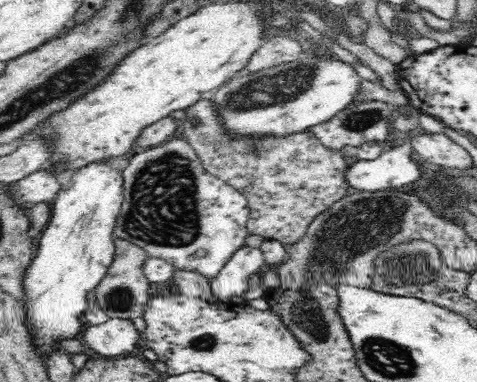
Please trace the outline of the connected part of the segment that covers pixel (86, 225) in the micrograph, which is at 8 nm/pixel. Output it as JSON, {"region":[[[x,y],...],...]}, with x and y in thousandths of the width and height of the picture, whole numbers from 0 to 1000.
{"region":[[[245,424],[220,429],[187,429],[178,442],[166,442],[149,461],[145,476],[126,487],[107,534],[105,568],[99,592],[82,623],[78,665],[61,683],[46,723],[50,770],[50,846],[63,874],[63,901],[71,921],[88,942],[103,942],[103,927],[132,921],[128,895],[168,885],[178,853],[174,822],[184,809],[182,775],[187,759],[199,762],[229,707],[241,670],[239,607],[243,571],[258,524],[256,437]]]}

